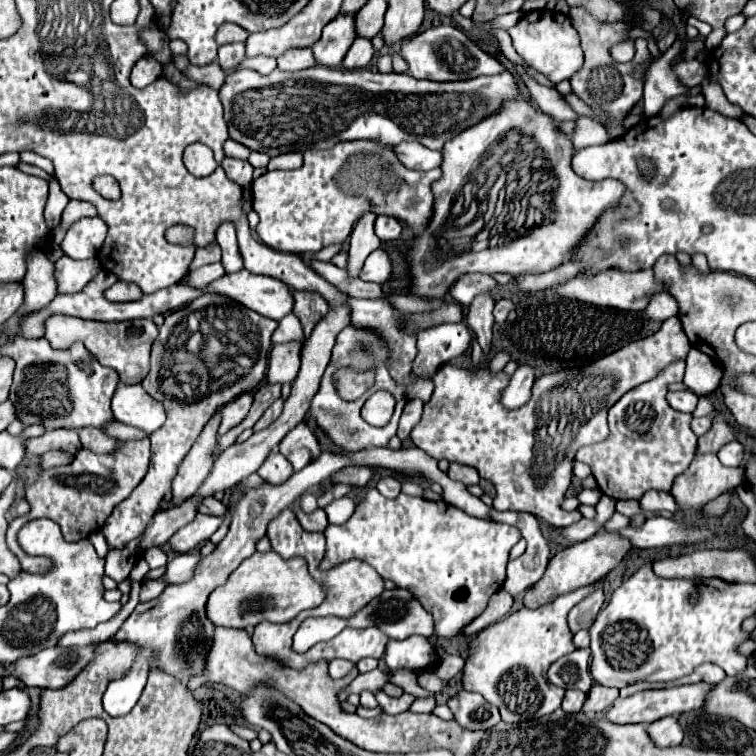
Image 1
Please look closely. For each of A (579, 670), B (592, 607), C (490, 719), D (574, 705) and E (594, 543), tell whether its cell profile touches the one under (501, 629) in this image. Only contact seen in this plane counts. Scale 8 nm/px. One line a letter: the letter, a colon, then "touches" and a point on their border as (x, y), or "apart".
A: touches (550, 666)
B: touches (572, 608)
C: touches (486, 700)
D: touches (562, 698)
E: touches (557, 596)

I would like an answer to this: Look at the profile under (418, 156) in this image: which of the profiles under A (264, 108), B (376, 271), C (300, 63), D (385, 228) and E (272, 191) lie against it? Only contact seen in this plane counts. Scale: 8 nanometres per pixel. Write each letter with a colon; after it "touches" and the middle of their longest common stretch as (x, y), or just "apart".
A: touches (418, 142)
B: apart
C: apart
D: apart
E: touches (408, 167)

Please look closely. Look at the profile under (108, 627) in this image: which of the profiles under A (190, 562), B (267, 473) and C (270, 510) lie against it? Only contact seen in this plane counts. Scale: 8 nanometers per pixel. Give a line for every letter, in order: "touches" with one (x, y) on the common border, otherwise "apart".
A: apart
B: apart
C: touches (124, 621)

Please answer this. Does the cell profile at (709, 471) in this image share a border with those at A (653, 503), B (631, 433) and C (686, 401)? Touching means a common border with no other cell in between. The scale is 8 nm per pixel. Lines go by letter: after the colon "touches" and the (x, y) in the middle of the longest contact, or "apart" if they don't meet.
A: touches (675, 500)
B: touches (682, 473)
C: apart

